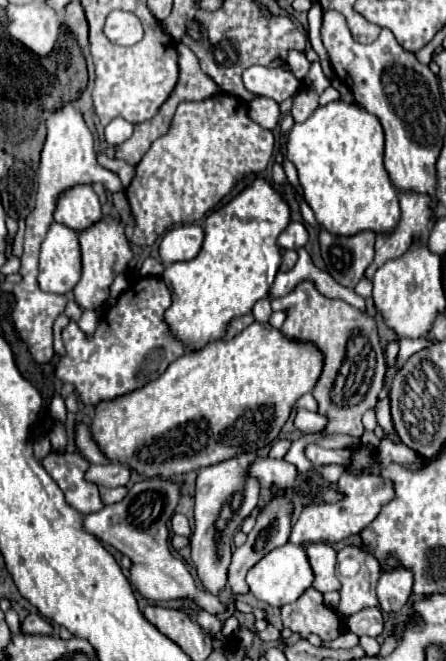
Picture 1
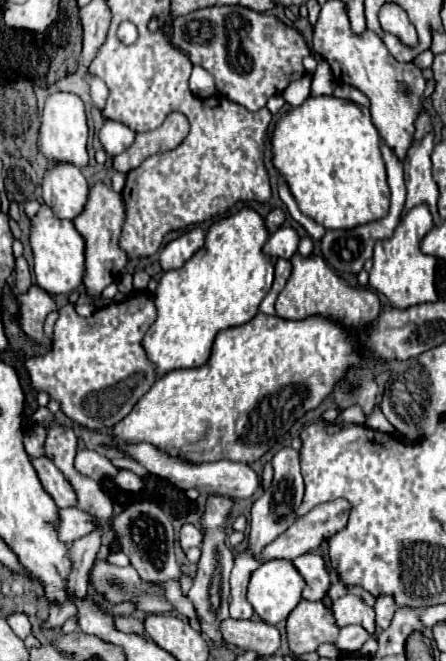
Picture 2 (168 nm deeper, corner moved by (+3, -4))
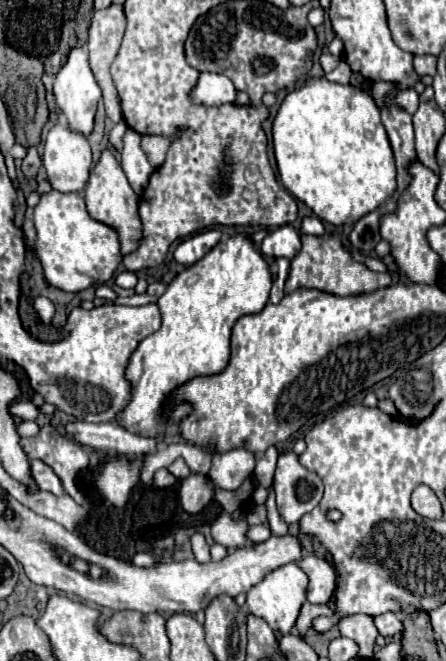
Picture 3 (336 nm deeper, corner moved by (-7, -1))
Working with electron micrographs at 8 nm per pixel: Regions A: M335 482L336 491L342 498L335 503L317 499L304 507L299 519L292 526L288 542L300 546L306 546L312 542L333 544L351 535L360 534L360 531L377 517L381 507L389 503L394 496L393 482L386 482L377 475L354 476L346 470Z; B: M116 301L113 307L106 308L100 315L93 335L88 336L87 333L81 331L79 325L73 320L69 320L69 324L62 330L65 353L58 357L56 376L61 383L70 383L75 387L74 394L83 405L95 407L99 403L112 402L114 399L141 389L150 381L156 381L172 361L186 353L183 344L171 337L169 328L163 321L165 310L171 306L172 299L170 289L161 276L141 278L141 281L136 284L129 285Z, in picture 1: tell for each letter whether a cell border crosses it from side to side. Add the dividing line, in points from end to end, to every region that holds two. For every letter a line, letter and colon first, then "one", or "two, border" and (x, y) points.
A: one
B: one

